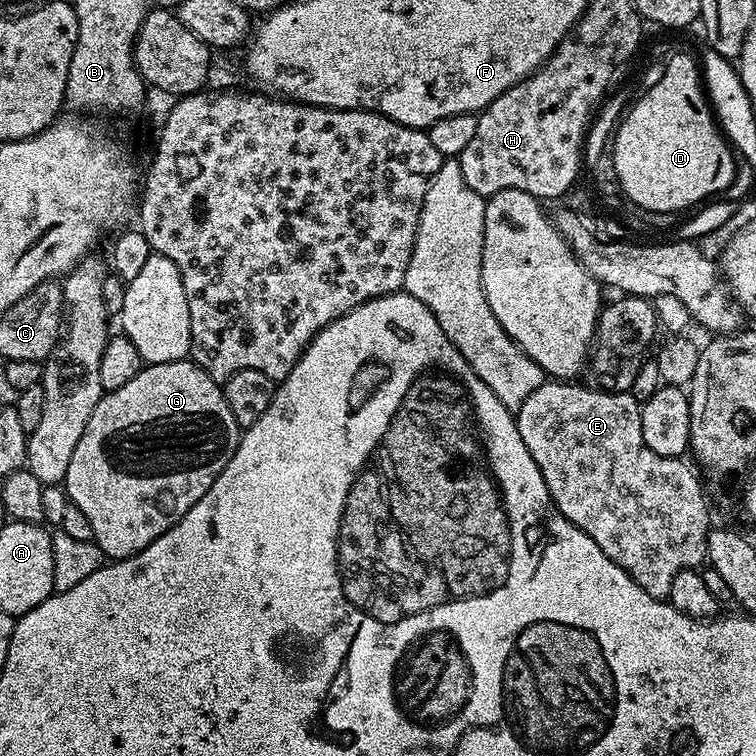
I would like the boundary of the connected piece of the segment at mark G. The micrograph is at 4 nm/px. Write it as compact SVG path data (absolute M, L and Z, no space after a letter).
M185 358L174 362L149 364L141 367L139 374L130 378L130 382L122 386L122 390L114 390L105 394L98 402L98 406L94 406L94 414L90 414L90 422L86 422L86 430L82 430L82 438L78 438L78 446L74 446L74 454L70 458L70 467L66 470L66 478L62 487L67 492L70 503L78 506L82 514L86 514L90 527L94 529L92 540L103 550L105 557L112 560L124 560L128 556L146 550L150 542L166 534L166 530L173 528L187 514L190 506L194 506L194 502L198 502L202 494L206 494L206 490L214 486L226 462L234 458L234 450L240 445L241 435L242 429L238 426L238 422L234 422L234 414L230 414L230 406L226 406L223 387L207 376L195 362Z

